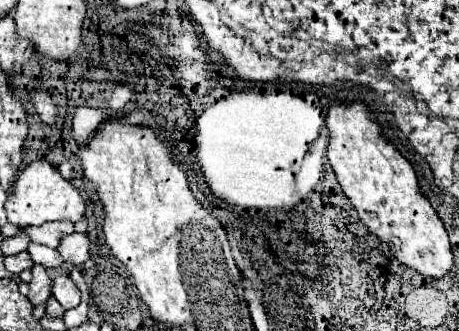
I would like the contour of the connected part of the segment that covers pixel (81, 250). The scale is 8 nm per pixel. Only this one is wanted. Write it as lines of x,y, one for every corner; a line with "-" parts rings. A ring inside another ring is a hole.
73,233
73,235
63,237
63,241
57,247
57,251
61,253
61,257
67,263
71,263
71,265
83,265
89,259
89,245
91,245
91,239
87,235

